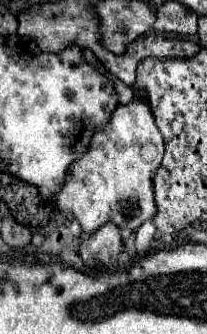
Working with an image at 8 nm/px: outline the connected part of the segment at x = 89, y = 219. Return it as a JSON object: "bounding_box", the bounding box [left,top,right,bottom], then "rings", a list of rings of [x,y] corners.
{"bounding_box":[55,99,163,233],"rings":[[[139,99],[119,105],[105,129],[95,133],[81,159],[69,167],[65,185],[55,199],[57,209],[79,219],[85,233],[93,233],[109,221],[119,229],[139,229],[147,219],[153,219],[157,211],[153,201],[153,175],[161,159],[163,137],[149,105]]]}

